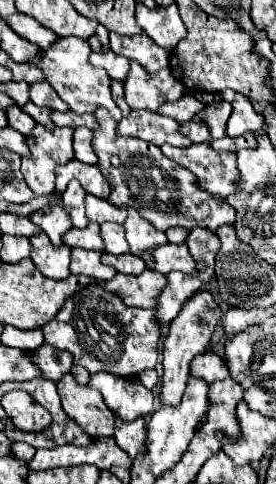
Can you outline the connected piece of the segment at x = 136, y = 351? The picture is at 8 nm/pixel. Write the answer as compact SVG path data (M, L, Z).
M88 286L68 298L56 318L42 326L42 332L48 344L70 352L74 364L84 366L90 374L110 372L116 376L134 376L156 366L160 326L154 314L156 312L148 308L126 306L118 296L112 296L112 292L100 286Z

